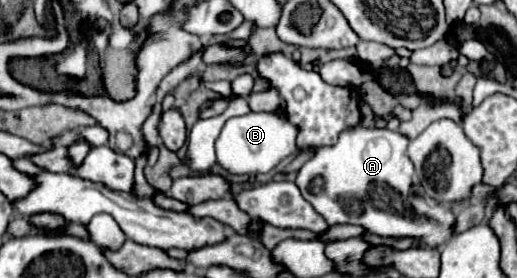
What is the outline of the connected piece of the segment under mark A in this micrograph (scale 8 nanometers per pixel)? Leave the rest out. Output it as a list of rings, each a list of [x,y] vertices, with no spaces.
[[[349,128],[339,136],[337,144],[319,148],[315,156],[305,162],[305,166],[297,174],[295,184],[301,190],[303,198],[315,208],[315,212],[319,212],[327,220],[327,224],[359,224],[367,232],[377,236],[413,236],[417,242],[439,248],[453,236],[455,214],[447,204],[433,204],[427,202],[423,196],[411,192],[415,170],[413,162],[407,158],[407,144],[409,140],[403,134],[393,132],[389,128]]]

